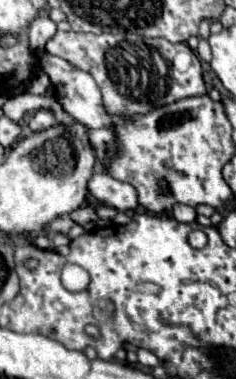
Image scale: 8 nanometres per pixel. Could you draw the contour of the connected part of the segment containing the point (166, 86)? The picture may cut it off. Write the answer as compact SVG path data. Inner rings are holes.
M58 30L48 40L46 52L60 56L92 74L102 90L106 112L124 118L146 114L182 98L206 94L198 56L188 48L188 44L172 44L166 38L146 38L138 34L80 34L72 30Z

